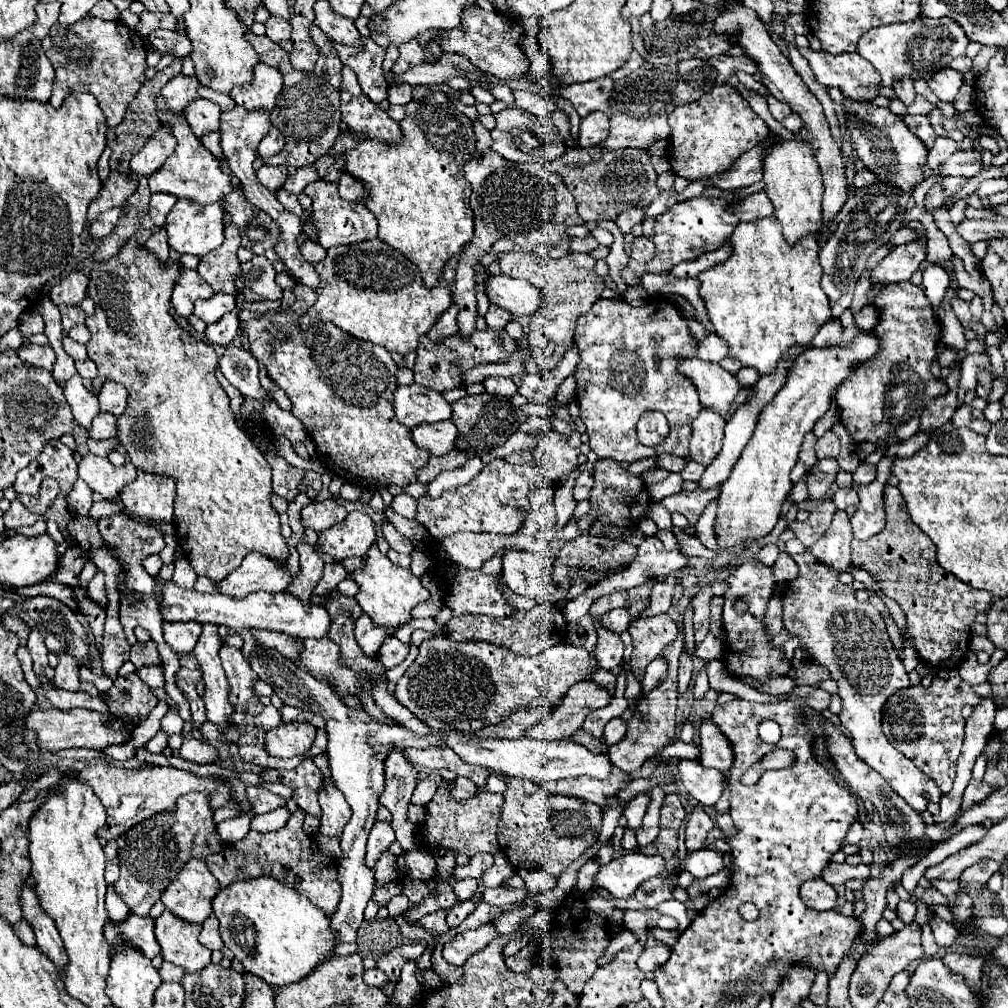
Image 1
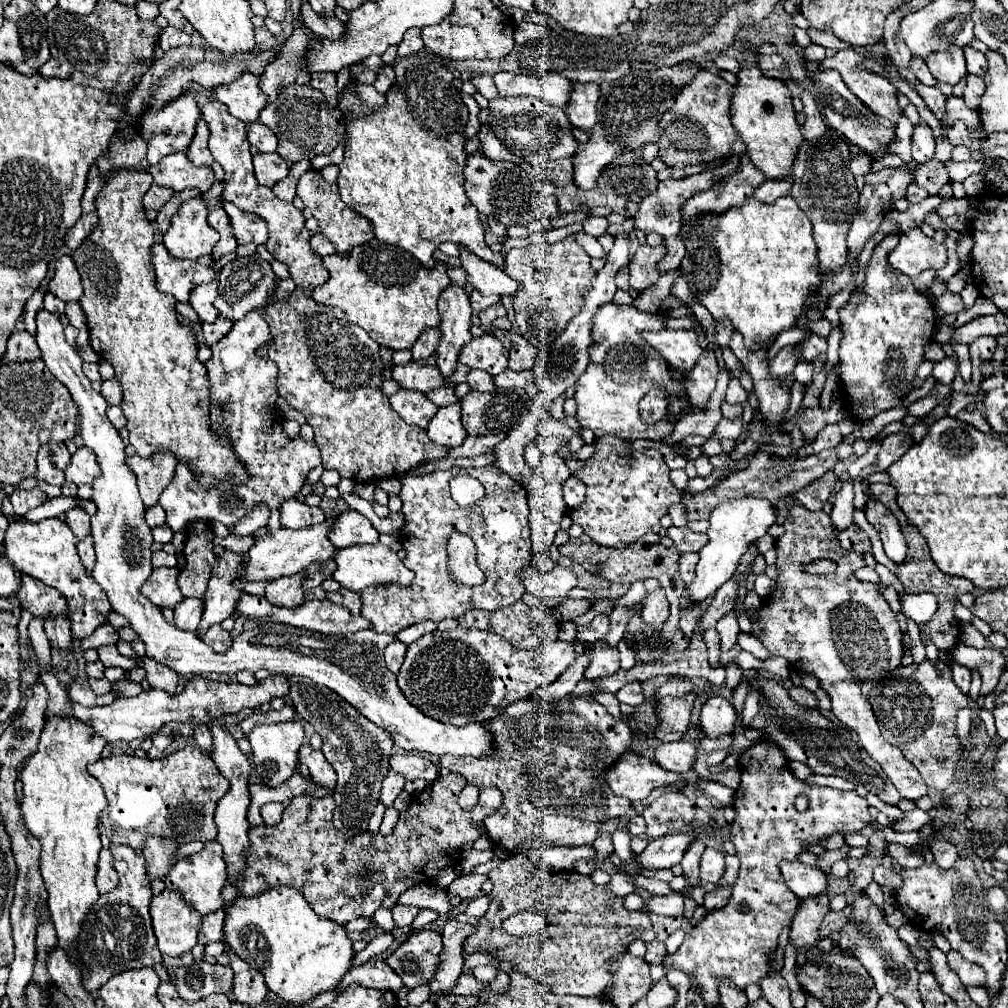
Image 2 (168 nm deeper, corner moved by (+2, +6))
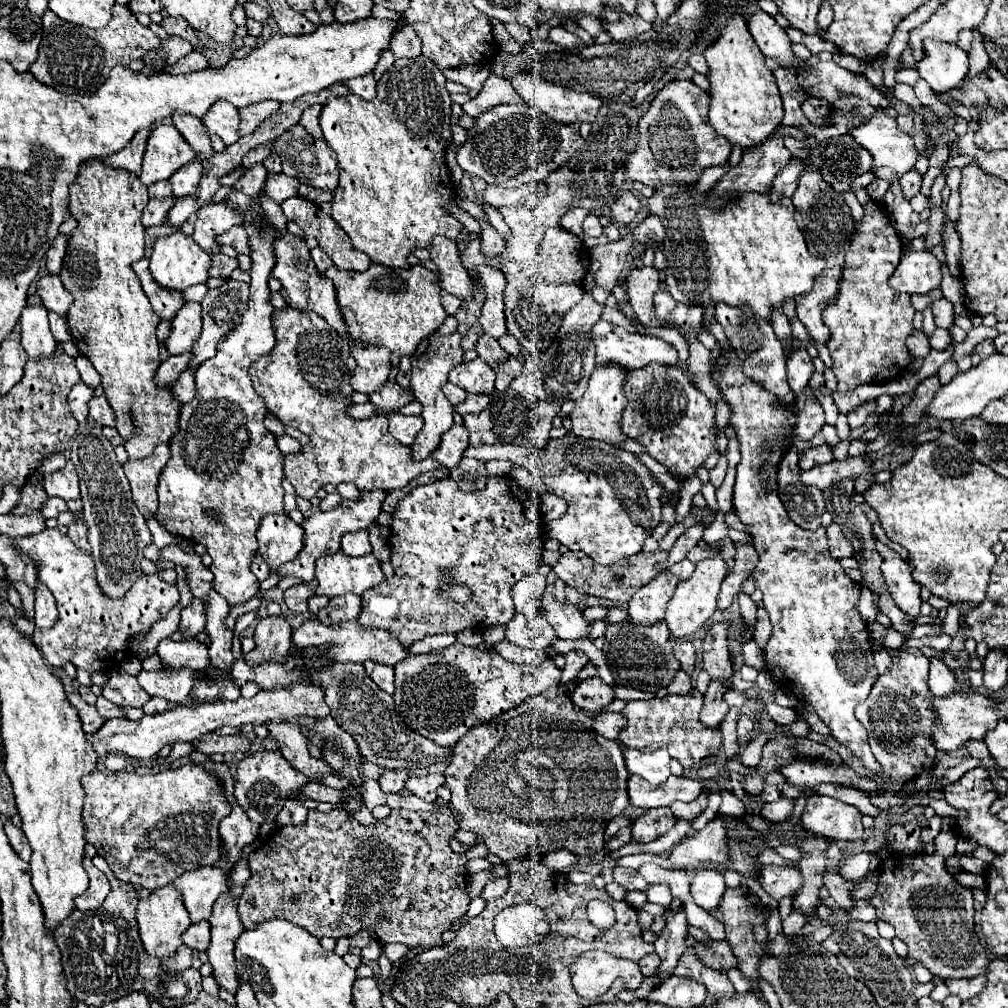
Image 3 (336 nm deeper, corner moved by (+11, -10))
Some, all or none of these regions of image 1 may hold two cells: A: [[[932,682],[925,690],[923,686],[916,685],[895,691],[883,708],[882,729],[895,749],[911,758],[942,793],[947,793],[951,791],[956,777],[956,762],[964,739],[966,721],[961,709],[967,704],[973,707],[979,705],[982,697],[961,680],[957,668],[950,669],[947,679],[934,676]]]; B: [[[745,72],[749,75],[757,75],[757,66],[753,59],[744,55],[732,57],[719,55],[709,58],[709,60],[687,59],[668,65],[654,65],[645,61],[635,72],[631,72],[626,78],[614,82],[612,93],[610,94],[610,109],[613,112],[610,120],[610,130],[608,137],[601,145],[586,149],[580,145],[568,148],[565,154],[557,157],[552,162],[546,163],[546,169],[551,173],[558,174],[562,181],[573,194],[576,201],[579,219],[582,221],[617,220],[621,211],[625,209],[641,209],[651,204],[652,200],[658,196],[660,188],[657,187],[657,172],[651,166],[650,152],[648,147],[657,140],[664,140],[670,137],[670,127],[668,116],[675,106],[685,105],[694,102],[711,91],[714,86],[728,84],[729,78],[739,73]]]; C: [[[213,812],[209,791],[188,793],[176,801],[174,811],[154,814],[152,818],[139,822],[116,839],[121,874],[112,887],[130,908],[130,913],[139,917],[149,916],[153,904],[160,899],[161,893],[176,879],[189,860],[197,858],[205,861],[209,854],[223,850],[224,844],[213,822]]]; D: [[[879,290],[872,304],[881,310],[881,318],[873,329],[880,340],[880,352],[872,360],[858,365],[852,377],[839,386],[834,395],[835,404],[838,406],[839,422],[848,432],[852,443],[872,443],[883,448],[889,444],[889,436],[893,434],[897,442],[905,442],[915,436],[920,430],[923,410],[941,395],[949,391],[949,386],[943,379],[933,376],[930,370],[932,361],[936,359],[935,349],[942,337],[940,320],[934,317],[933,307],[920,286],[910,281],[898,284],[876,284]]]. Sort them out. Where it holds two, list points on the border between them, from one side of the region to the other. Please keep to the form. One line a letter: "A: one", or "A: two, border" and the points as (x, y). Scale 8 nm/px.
A: one
B: two, border (599, 145), (609, 149), (628, 147), (646, 149)
C: one
D: one

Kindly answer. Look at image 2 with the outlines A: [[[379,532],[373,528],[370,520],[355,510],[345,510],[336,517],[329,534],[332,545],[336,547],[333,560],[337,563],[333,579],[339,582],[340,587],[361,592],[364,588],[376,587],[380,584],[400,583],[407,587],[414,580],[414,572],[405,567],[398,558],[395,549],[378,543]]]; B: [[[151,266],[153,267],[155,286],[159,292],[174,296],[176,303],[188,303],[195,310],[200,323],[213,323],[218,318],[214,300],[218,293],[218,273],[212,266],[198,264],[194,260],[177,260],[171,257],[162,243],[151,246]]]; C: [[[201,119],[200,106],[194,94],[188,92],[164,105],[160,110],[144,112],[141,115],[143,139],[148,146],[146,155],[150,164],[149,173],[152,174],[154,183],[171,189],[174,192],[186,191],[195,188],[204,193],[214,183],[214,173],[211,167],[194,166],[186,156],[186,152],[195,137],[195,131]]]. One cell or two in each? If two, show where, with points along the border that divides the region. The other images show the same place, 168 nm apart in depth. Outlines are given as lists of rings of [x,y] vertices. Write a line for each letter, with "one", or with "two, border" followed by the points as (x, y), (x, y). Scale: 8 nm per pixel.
A: two, border (378, 543), (359, 543), (336, 549)
B: two, border (217, 279), (211, 279), (207, 283), (197, 285), (190, 292), (188, 302)
C: two, border (185, 153), (168, 153), (157, 163), (150, 166)

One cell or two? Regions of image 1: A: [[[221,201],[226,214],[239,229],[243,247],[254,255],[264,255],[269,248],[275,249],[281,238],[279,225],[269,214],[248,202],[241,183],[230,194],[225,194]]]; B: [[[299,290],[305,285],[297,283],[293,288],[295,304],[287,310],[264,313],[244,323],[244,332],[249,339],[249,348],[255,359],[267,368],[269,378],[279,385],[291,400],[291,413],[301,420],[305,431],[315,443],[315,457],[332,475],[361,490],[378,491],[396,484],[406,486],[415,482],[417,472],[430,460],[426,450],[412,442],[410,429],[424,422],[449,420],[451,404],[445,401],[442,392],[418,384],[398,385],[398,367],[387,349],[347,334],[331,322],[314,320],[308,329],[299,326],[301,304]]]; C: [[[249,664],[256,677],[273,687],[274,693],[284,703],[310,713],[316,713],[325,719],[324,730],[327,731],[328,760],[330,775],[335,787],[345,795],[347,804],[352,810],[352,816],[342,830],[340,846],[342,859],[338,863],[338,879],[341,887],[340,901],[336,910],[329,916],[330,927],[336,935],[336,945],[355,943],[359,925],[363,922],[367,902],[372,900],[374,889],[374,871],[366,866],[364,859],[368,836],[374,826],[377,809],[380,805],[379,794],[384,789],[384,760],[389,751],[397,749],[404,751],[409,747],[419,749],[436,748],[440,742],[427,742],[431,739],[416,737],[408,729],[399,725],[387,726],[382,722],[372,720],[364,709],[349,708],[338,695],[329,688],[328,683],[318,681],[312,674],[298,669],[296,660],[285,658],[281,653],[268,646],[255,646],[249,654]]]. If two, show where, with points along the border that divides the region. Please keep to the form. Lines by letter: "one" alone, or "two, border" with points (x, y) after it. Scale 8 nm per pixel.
A: one
B: two, border (398, 385), (392, 399), (394, 415), (400, 423), (410, 428)
C: one

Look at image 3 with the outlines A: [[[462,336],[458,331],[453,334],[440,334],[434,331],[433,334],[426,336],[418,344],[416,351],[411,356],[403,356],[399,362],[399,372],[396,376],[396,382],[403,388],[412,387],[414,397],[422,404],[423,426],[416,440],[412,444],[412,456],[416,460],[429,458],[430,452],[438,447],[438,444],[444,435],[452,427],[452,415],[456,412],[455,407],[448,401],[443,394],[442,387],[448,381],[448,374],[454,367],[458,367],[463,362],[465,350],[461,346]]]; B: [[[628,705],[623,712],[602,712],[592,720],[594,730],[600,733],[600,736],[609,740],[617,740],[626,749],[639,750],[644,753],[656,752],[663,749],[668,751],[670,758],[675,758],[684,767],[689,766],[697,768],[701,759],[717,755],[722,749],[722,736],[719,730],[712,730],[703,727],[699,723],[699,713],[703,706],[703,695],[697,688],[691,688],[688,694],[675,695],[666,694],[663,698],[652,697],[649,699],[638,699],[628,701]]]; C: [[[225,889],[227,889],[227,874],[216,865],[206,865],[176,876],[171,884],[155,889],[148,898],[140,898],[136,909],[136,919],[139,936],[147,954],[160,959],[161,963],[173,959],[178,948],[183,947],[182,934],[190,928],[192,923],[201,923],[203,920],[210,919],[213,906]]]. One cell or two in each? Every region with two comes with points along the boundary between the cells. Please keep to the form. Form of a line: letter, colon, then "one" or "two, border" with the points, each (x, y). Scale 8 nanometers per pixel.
A: two, border (411, 356), (409, 358), (410, 386)
B: two, border (623, 712), (626, 723), (617, 735), (617, 739)
C: two, border (171, 884), (180, 893), (182, 903), (192, 922)

